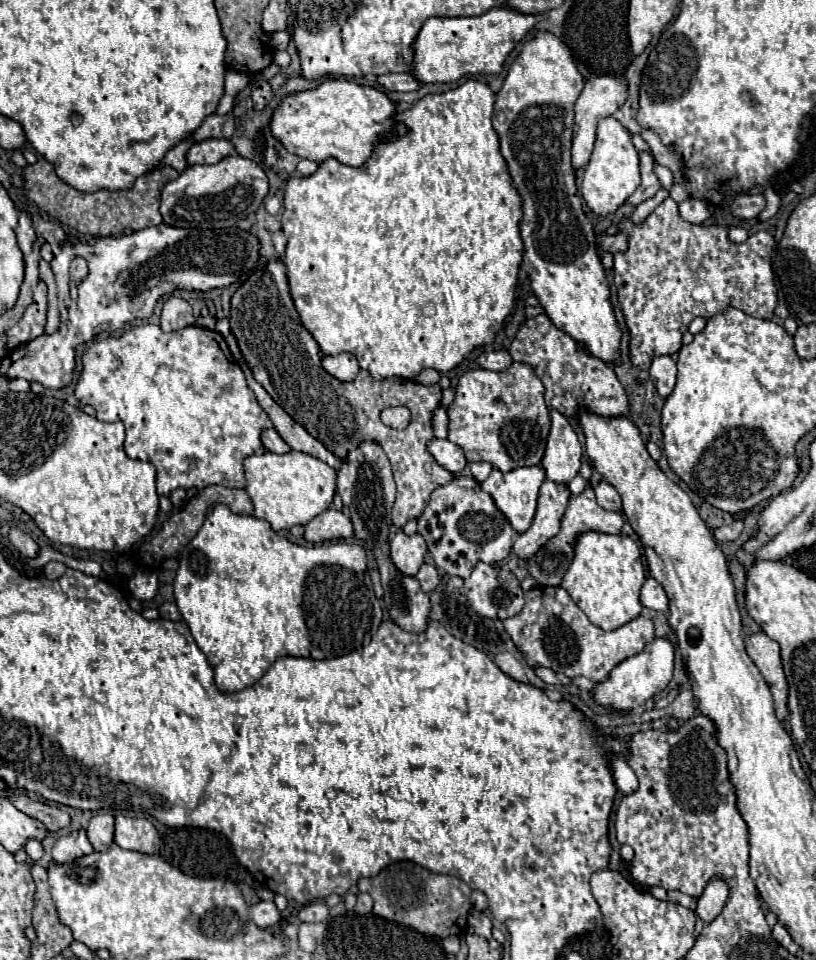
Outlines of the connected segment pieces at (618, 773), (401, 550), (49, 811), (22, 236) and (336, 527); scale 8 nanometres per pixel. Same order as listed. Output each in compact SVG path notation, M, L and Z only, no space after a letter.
M609 755L609 767L613 773L613 779L617 781L617 789L621 793L633 793L637 789L637 777L633 773L633 769L625 763L625 759Z
M399 531L391 539L391 559L397 565L397 569L405 575L417 575L419 567L423 565L425 553L427 553L427 543L419 533L405 535L403 531Z
M15 795L15 797L11 797L11 801L19 811L41 821L49 833L57 833L59 829L71 825L71 817L53 805L31 801L27 795Z
M25 213L19 215L19 225L17 225L15 233L17 233L17 241L19 241L19 247L21 247L23 255L29 255L31 247L33 247L33 241L35 241L35 229L33 229L31 219Z
M327 509L305 525L305 541L309 543L349 539L349 537L353 537L353 523L343 511Z

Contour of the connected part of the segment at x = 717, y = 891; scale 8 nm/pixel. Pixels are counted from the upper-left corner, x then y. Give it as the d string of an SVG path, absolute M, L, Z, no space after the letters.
M723 879L709 881L707 889L703 891L703 895L697 901L697 909L695 909L697 917L703 923L711 923L721 913L723 905L727 901L727 893L729 893L729 889L727 889L727 885L725 885Z

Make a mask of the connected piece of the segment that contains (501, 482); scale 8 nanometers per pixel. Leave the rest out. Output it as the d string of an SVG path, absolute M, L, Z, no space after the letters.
M541 465L519 467L511 473L493 469L481 487L493 497L497 509L509 519L517 533L529 529L535 517L537 493L545 481L545 469Z

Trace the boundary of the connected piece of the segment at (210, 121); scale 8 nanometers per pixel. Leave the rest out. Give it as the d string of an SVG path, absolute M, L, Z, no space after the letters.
M209 115L197 131L193 131L193 141L201 143L205 139L229 139L235 131L235 119L227 115Z

